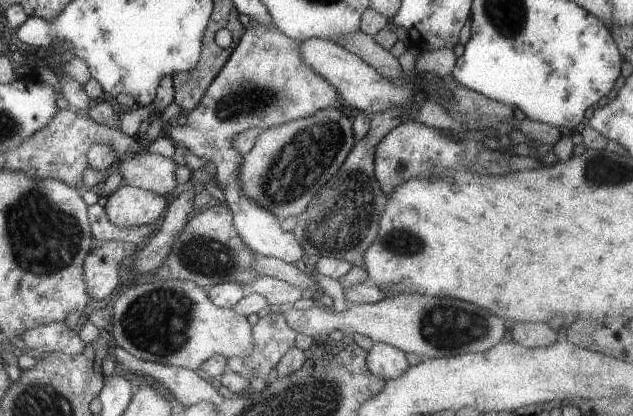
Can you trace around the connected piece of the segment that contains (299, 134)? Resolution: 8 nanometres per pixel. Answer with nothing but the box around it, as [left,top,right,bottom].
[237,105,353,221]

